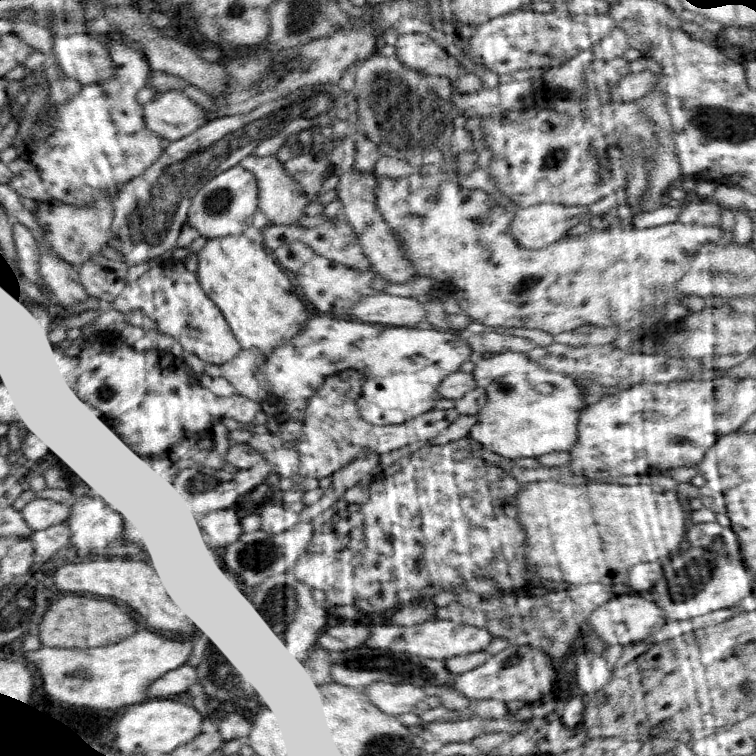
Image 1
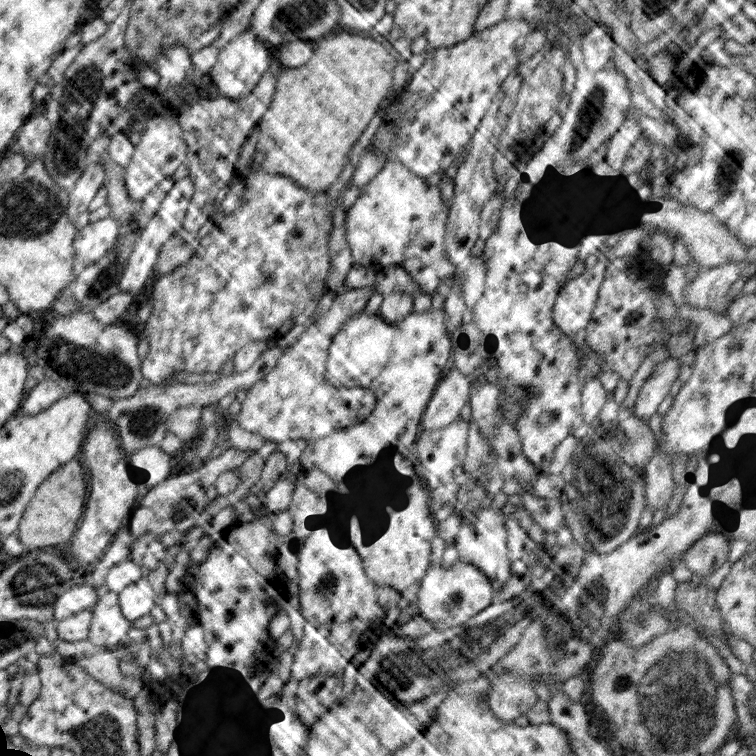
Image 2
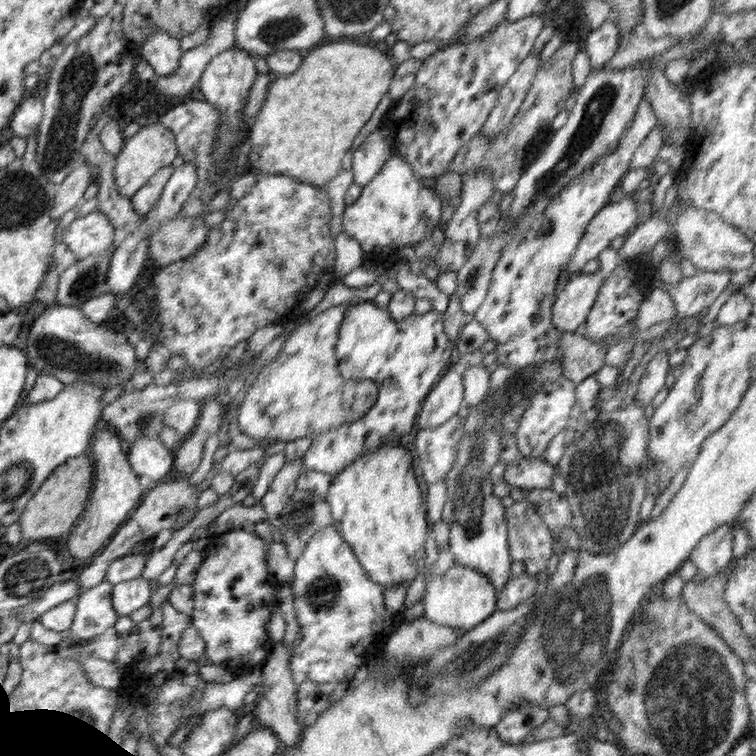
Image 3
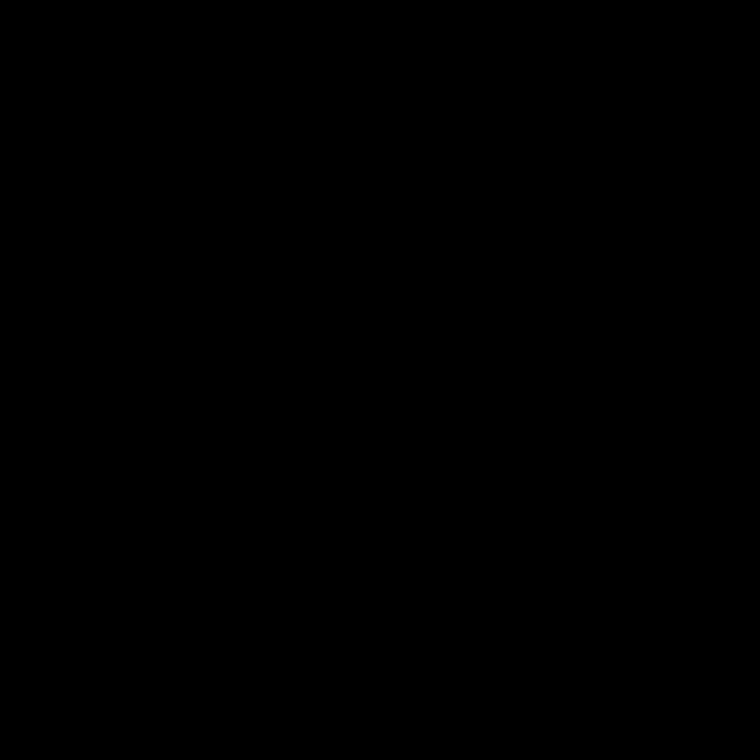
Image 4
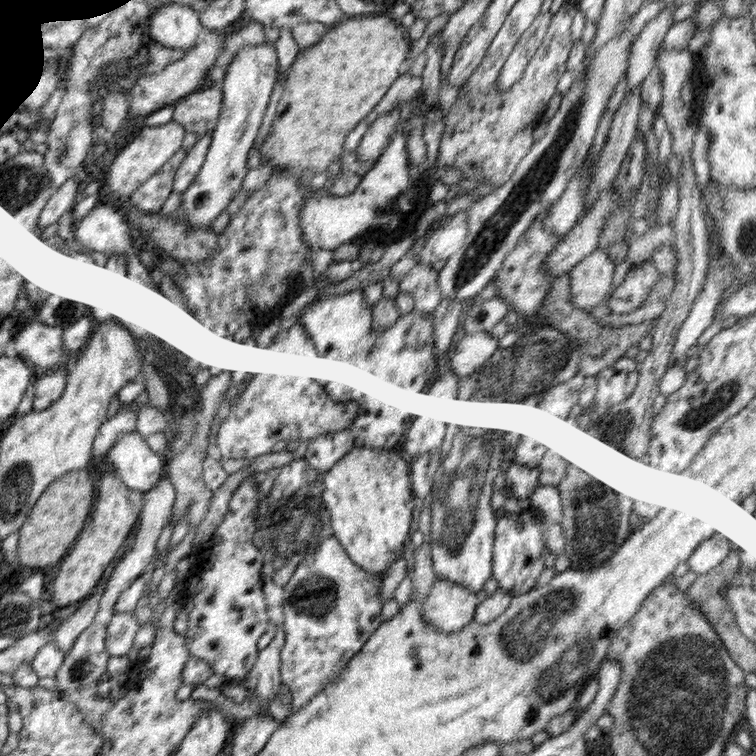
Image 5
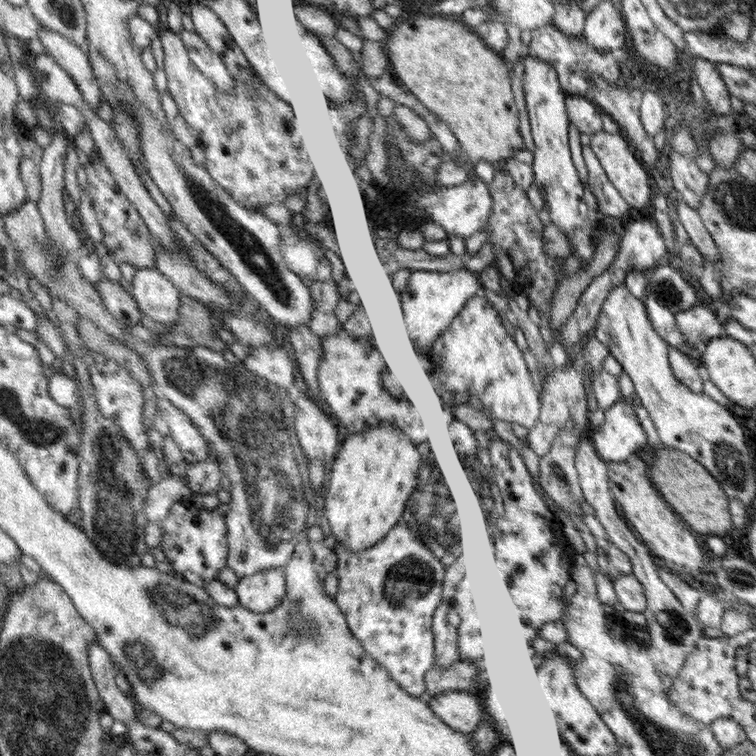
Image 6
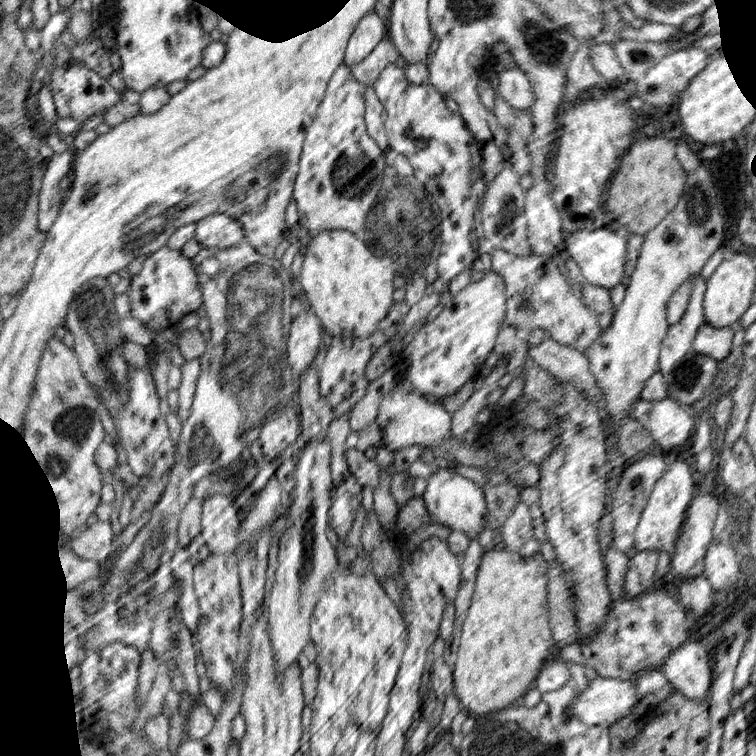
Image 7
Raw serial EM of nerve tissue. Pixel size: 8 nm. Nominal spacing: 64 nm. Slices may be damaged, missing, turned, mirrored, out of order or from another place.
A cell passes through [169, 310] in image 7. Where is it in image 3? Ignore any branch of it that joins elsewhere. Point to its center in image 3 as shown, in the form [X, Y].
[529, 539]

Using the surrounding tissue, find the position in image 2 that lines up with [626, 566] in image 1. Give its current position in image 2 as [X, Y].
[298, 76]

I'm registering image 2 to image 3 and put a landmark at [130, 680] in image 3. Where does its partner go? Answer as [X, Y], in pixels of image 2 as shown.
[146, 689]

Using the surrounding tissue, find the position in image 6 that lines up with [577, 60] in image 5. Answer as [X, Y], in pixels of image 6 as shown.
[158, 89]

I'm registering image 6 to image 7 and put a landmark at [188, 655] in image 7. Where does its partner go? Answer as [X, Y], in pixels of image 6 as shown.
[70, 181]

